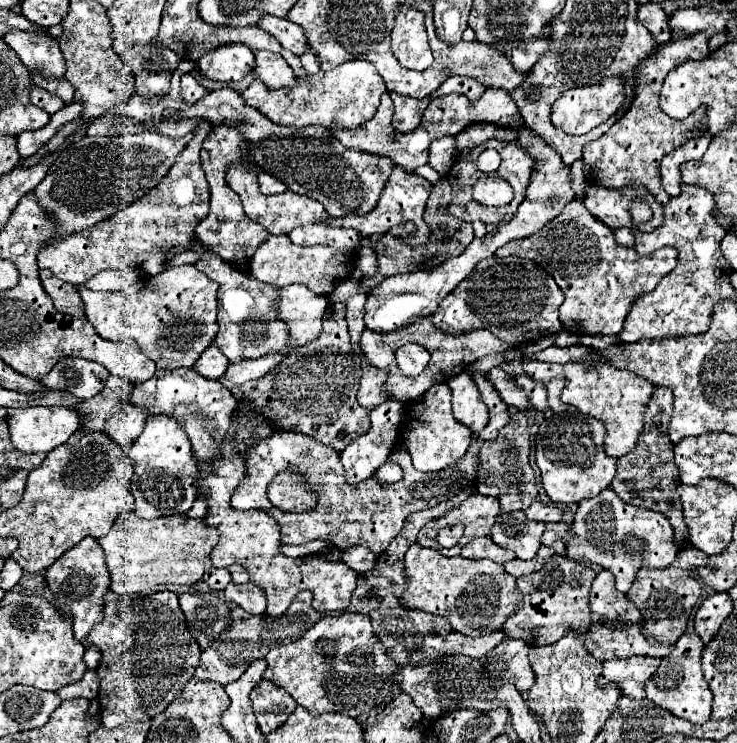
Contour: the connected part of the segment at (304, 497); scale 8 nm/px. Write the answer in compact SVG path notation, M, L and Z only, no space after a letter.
M281 471L267 487L267 495L273 507L289 513L305 513L317 505L315 491L307 485L305 477L297 471Z

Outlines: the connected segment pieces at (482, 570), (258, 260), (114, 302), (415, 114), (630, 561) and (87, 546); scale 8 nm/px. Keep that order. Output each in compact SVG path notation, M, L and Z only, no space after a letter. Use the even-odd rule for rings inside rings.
M415 543L405 553L405 577L407 587L399 597L403 607L441 615L449 621L451 631L469 637L501 631L505 619L521 607L515 577L509 575L503 565L489 559L469 561L463 557L443 557L439 551Z
M269 235L267 241L251 257L251 275L271 285L307 285L317 295L329 295L333 289L349 279L357 255L343 255L331 247L297 247L287 235Z
M195 265L167 267L157 275L141 278L135 285L117 293L95 293L85 289L85 285L79 285L77 289L85 305L85 315L93 323L99 337L109 341L137 341L141 351L155 361L157 369L193 367L219 331L219 285L205 273L197 271Z
M391 93L391 99L395 103L395 115L393 115L393 127L401 133L407 133L407 131L413 131L419 121L421 121L421 115L427 107L427 103L431 101L431 97L425 97L425 99L413 99L413 97L405 97L405 95L397 95L397 93Z
M605 489L605 491L601 491L601 495L597 495L593 499L583 499L579 503L579 509L575 513L575 519L573 519L573 525L569 527L569 531L565 535L565 547L567 547L567 557L571 557L575 561L583 561L583 563L589 561L589 563L595 563L595 565L611 571L615 575L615 579L617 579L617 589L621 593L627 593L631 589L637 569L664 569L673 563L673 559L679 553L677 543L673 543L673 527L671 527L669 519L663 513L655 513L655 511L649 511L649 509L637 507L637 505L627 505L615 495L613 489ZM631 535L643 539L643 551L633 553L625 551L623 539L631 537Z
M87 537L81 543L77 543L73 549L63 553L61 559L57 559L47 569L45 579L47 579L47 585L53 591L53 595L63 601L59 611L73 619L75 639L81 641L83 645L87 645L85 643L87 633L91 631L93 625L97 625L103 619L103 615L101 615L101 611L103 611L103 595L107 593L109 583L111 583L109 571L107 571L105 559L103 559L103 551L101 551L101 545L97 543L97 539Z

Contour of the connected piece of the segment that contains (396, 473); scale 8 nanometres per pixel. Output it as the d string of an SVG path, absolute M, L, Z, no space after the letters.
M387 461L383 467L377 469L375 477L379 481L383 481L383 483L395 483L395 481L401 479L401 467L397 463L393 463L393 461Z

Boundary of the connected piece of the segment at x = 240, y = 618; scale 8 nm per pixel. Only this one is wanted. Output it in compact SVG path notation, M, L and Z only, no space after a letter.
M301 591L295 601L291 603L289 611L285 615L279 615L277 619L271 619L271 615L247 615L241 607L235 607L231 611L231 625L225 631L223 637L215 639L207 649L201 651L201 659L199 659L199 667L195 669L197 679L201 681L215 681L221 685L233 683L239 679L241 673L245 673L245 667L249 667L249 663L253 659L261 659L269 653L269 649L273 649L277 645L277 641L281 643L289 643L295 641L297 637L301 637L311 625L315 625L325 613L319 613L311 607L313 601L313 593L309 591Z

